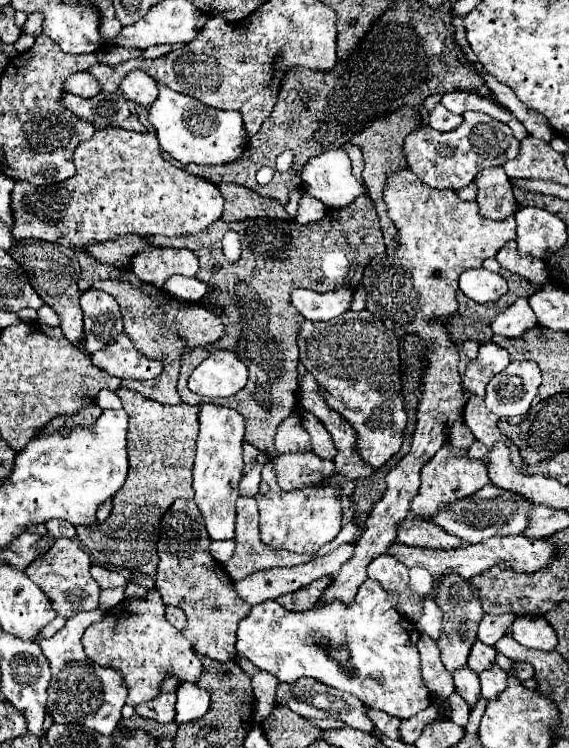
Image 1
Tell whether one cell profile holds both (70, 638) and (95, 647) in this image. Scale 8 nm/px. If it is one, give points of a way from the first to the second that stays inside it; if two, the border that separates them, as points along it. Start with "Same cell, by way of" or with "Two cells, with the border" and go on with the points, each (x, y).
Two cells, with the border (105, 613), (102, 621), (86, 628), (81, 639), (83, 649), (86, 656), (96, 664), (121, 670), (124, 673), (124, 680), (126, 681), (128, 691)

